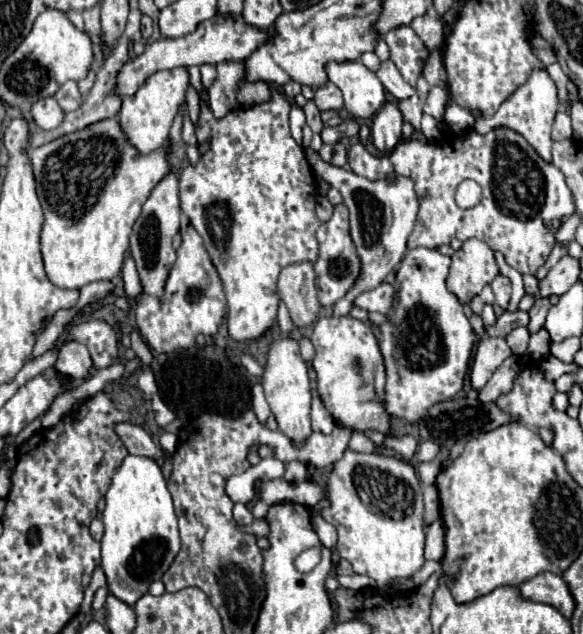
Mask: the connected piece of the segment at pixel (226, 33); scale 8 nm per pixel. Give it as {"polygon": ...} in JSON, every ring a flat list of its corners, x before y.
{"polygon":[[214,16,212,20,206,20,196,28,196,32,176,38,176,40,164,40,160,38,154,44,148,44,144,54,136,56,134,60,128,60,116,78,116,96,132,96,154,72,158,70,172,70,178,66,192,66,192,64,220,64,220,62,242,62,246,60,260,44,268,40,268,32,262,32,258,28,252,28,244,22,242,16]]}

